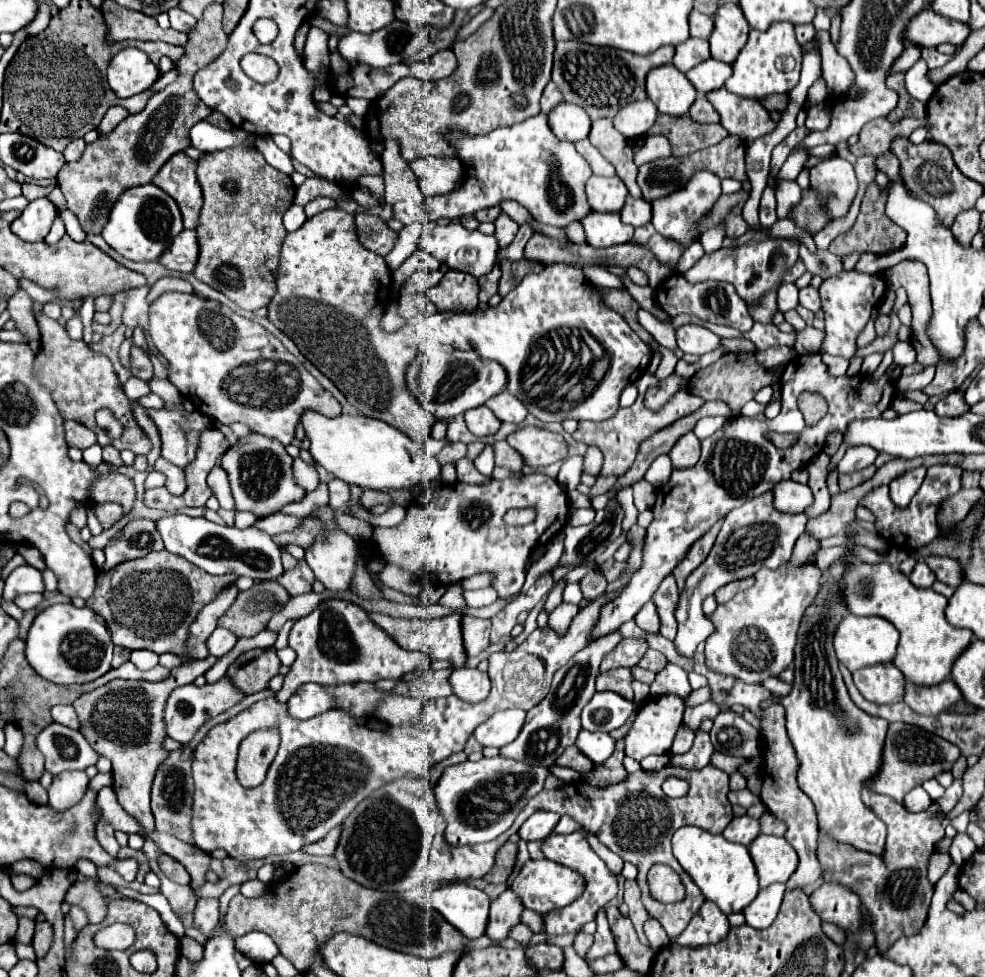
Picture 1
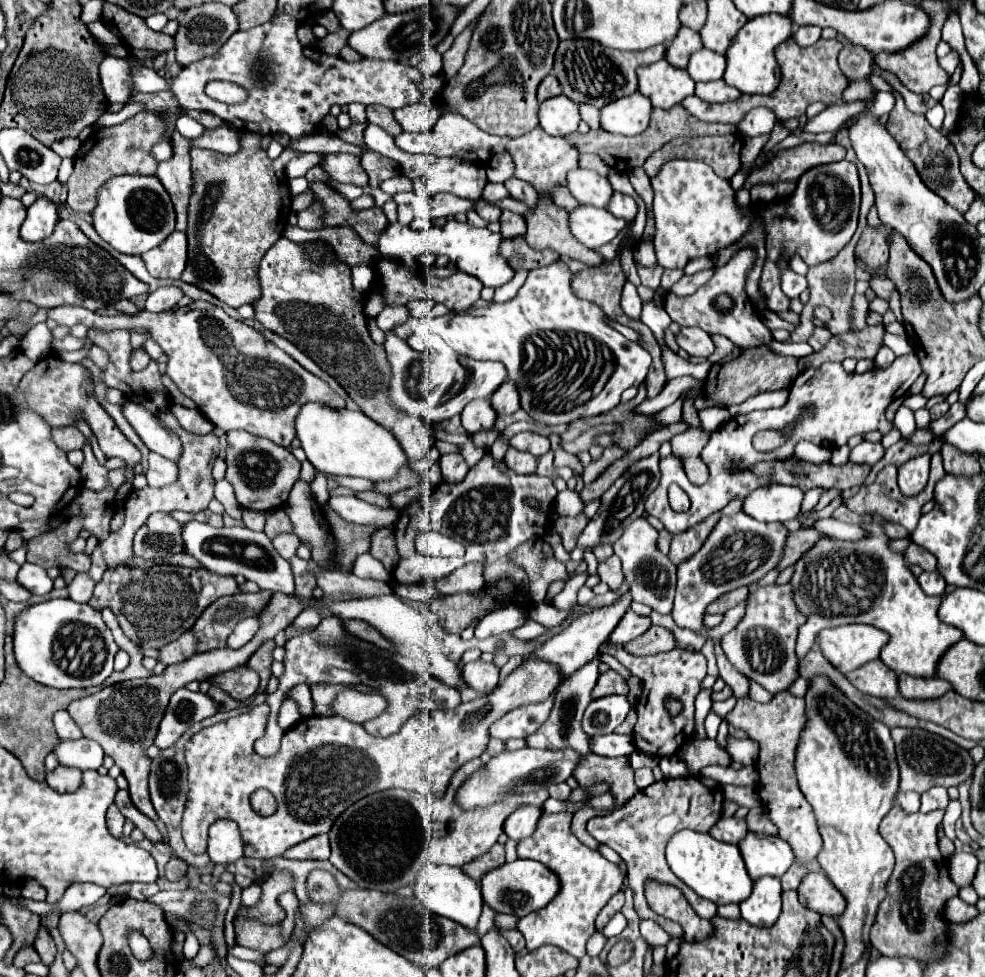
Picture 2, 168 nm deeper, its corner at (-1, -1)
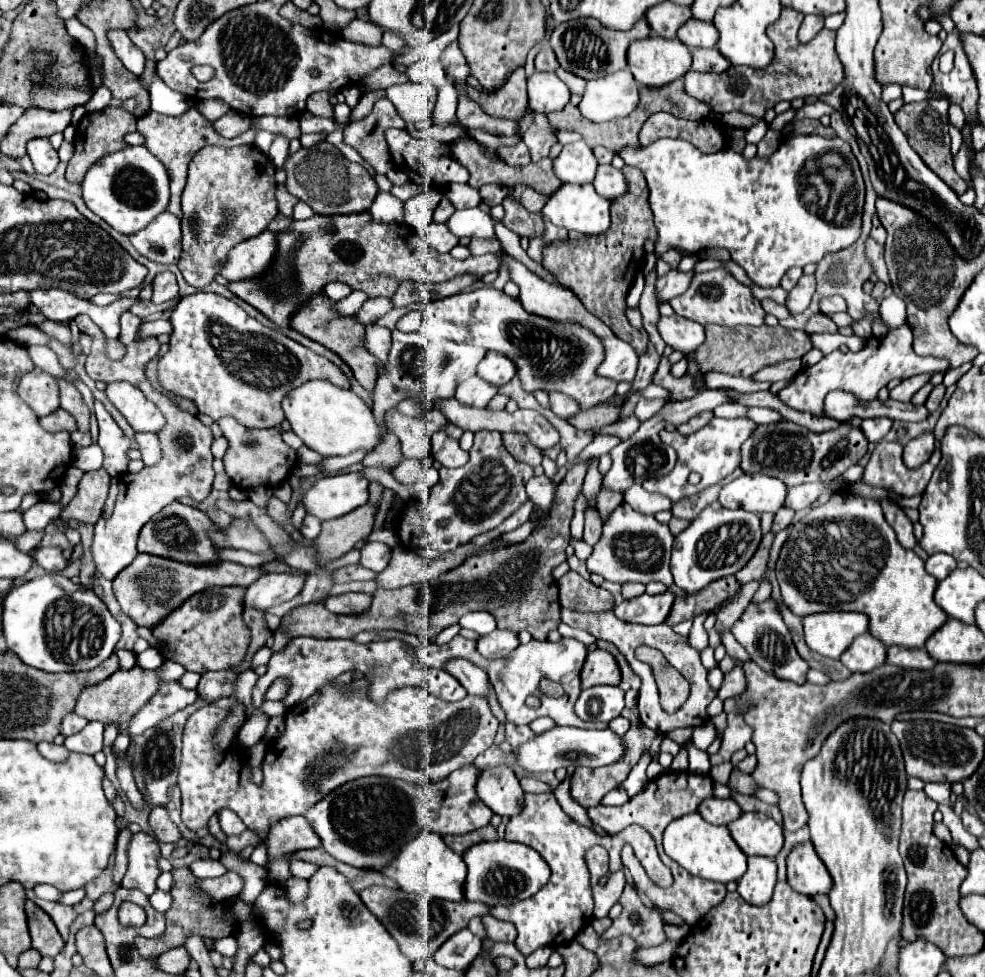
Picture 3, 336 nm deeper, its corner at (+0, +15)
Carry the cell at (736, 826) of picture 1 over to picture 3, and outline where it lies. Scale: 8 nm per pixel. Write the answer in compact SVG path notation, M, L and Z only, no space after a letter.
M707 798L699 804L697 812L703 816L703 820L711 822L711 824L729 824L735 818L741 816L741 808L735 800L731 798Z

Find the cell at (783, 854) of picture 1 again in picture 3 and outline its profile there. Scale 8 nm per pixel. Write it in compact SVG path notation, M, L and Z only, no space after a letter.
M743 812L737 820L733 820L731 824L727 824L733 840L737 842L737 846L747 854L747 856L769 856L775 858L783 846L783 828L781 824L777 824L773 818L759 814L759 812Z

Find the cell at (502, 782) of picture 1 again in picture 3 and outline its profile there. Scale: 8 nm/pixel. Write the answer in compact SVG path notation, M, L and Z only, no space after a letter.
M553 728L545 734L535 736L527 744L515 750L517 762L527 768L529 772L547 772L547 770L557 770L557 768L577 768L577 766L587 766L587 768L599 768L599 766L609 766L615 764L623 758L625 754L625 742L621 736L617 736L611 730L581 730L581 728Z

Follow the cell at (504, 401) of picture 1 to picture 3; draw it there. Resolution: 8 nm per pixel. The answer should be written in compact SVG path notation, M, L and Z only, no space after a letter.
M485 352L483 360L477 364L477 376L495 384L495 386L503 386L505 382L509 382L515 374L515 364L499 354L499 352Z

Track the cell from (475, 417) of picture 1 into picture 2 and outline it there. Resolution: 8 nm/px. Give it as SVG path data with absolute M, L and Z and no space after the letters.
M474 400L472 404L466 404L462 412L462 426L468 430L468 434L492 430L494 422L496 422L496 412L490 406L490 400Z

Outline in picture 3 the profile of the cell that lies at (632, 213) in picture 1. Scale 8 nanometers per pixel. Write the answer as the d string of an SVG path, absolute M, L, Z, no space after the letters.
M609 164L609 166L599 166L597 168L593 188L599 196L603 196L607 200L615 200L615 198L625 194L627 184L625 184L625 176L621 174L621 170L617 170Z

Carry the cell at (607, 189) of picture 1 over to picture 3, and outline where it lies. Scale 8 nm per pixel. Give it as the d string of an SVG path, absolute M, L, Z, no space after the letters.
M583 140L565 144L561 154L553 160L553 172L563 184L589 184L595 178L595 168L597 160L593 150L587 148Z

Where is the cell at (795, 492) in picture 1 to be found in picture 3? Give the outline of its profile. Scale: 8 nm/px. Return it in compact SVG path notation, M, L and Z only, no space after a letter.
M741 474L737 480L725 484L719 492L719 502L729 510L747 510L755 514L775 514L785 500L787 488L781 480L763 474Z

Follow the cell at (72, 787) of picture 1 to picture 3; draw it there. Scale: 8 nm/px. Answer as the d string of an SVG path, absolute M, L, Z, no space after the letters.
M39 742L37 748L51 762L59 762L59 760L65 760L69 756L69 750L65 746L57 746L57 744L51 744L51 742Z

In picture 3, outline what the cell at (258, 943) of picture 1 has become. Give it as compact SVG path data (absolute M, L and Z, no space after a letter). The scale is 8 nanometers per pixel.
M233 936L219 938L214 944L214 950L219 952L221 956L227 956L227 958L235 956L235 952L237 952L237 944L235 944L235 938L233 938Z

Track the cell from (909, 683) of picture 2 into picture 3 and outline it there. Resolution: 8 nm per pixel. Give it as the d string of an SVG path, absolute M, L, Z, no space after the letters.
M889 646L887 648L887 664L895 664L895 666L903 666L903 668L927 670L927 668L935 666L935 660L927 654L925 648Z

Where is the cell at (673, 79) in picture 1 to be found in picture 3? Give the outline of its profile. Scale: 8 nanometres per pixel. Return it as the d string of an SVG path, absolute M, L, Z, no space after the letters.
M649 36L635 40L627 50L627 66L643 86L665 86L691 68L691 52L677 38Z

